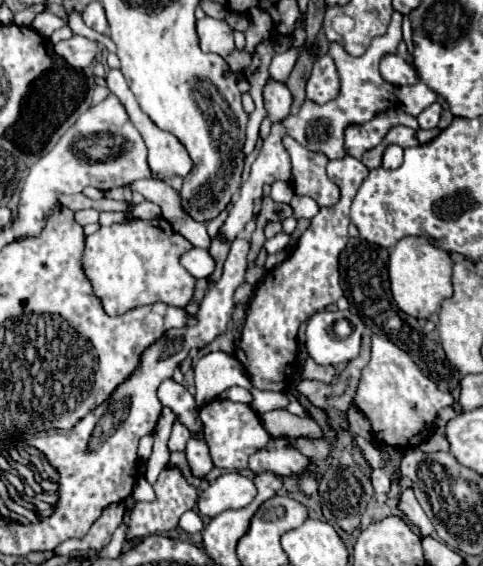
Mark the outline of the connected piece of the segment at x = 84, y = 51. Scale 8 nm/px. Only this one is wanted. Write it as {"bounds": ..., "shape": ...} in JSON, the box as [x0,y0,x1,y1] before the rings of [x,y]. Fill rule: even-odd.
{"bounds":[52,36,98,70],"shape":[[[72,36],[68,40],[62,40],[62,42],[54,44],[52,50],[56,54],[60,54],[76,70],[84,70],[90,64],[94,64],[96,54],[98,54],[98,42],[88,40],[84,36]]]}

